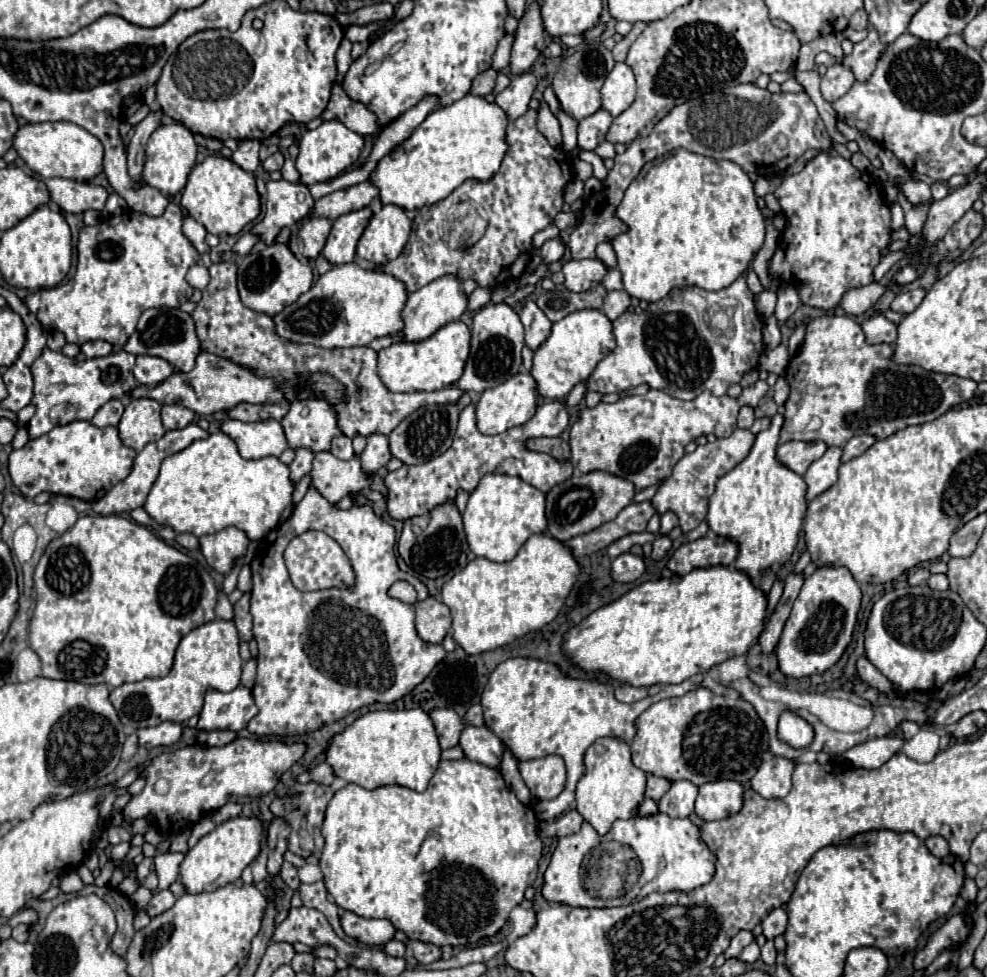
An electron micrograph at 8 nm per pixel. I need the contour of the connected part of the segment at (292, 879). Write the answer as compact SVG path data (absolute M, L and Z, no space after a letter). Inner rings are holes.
M283 862L279 876L283 878L283 882L285 882L291 890L299 890L299 884L301 884L301 882L299 882L299 878L297 878L297 868L295 868L293 864Z

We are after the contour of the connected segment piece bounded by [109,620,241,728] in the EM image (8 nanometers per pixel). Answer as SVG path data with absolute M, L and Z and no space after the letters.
M213 620L181 638L171 672L165 678L149 678L141 682L121 684L111 690L109 700L115 706L119 720L125 726L145 728L161 722L183 724L203 708L203 696L207 688L229 692L239 686L241 656L239 656L239 634L233 622Z

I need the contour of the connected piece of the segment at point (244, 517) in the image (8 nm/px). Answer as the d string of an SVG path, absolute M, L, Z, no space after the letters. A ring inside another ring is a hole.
M223 432L211 434L205 440L195 440L185 450L167 456L161 462L161 472L147 496L147 514L163 526L171 526L175 532L191 532L195 536L215 534L223 528L235 526L247 534L251 542L261 540L269 530L279 524L279 518L287 506L293 504L295 482L289 476L289 466L275 456L265 456L259 460L241 458L237 444Z

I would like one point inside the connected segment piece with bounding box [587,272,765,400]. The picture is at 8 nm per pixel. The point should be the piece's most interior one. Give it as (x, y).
(669, 349)

